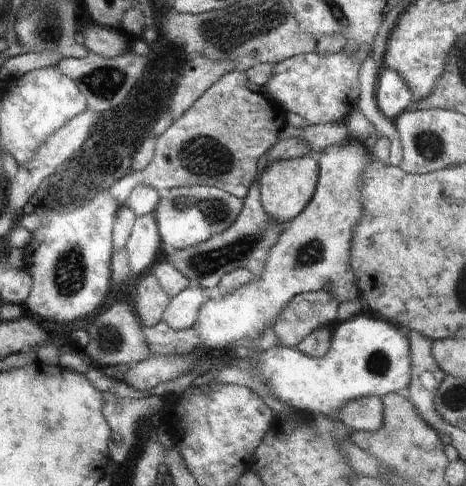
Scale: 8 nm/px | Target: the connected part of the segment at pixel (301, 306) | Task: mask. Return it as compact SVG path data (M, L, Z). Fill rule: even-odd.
M324 288L293 297L278 312L273 324L281 345L296 349L312 332L329 326L336 320L339 303Z

